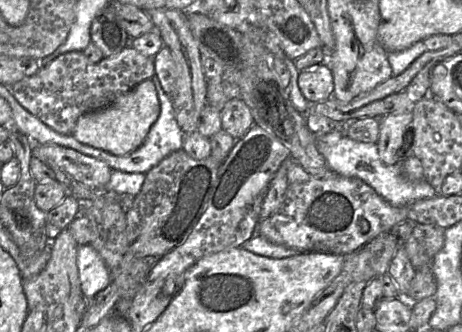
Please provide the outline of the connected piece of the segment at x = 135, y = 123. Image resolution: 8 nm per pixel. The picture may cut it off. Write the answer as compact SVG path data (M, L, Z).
M147 79L120 95L106 108L79 117L73 137L80 143L116 156L125 156L141 146L160 114L160 103L154 82Z

